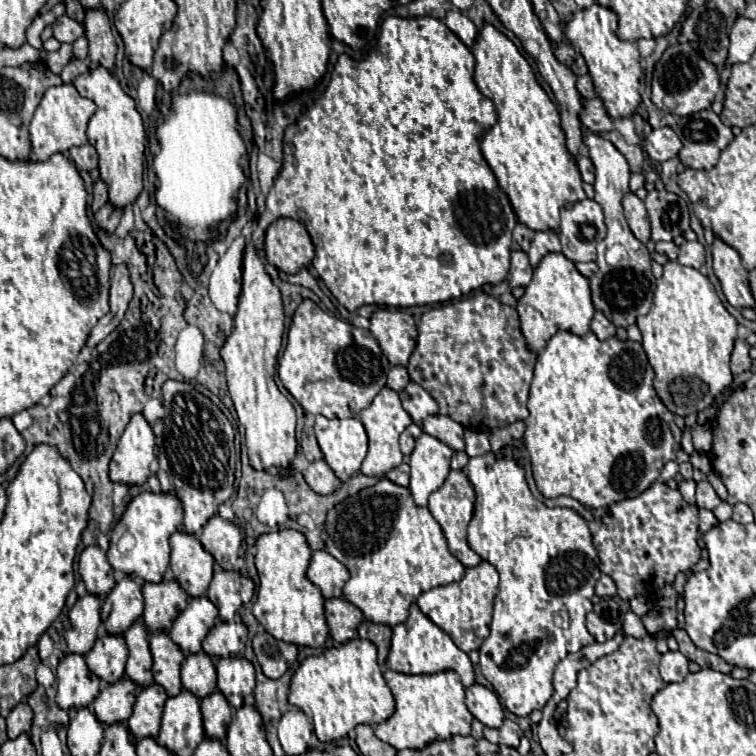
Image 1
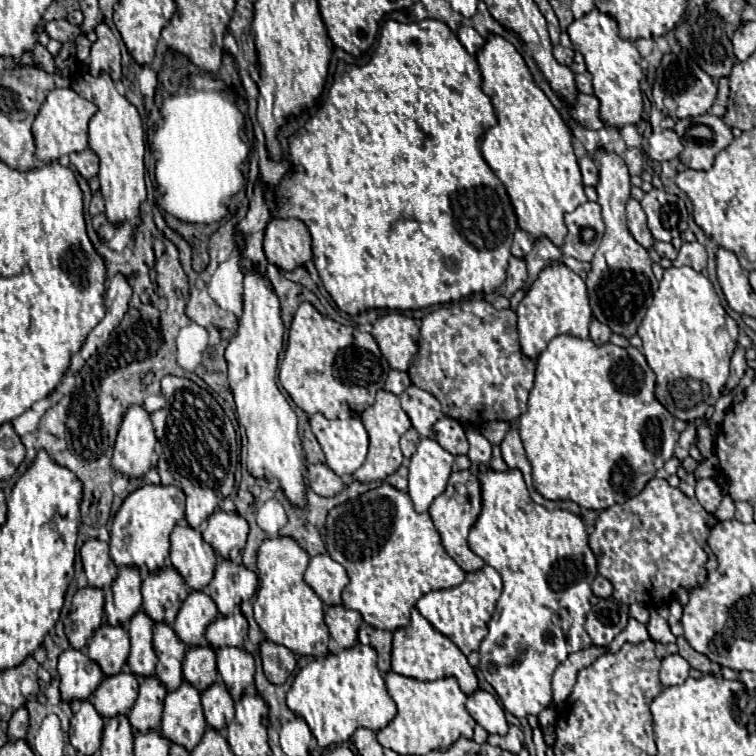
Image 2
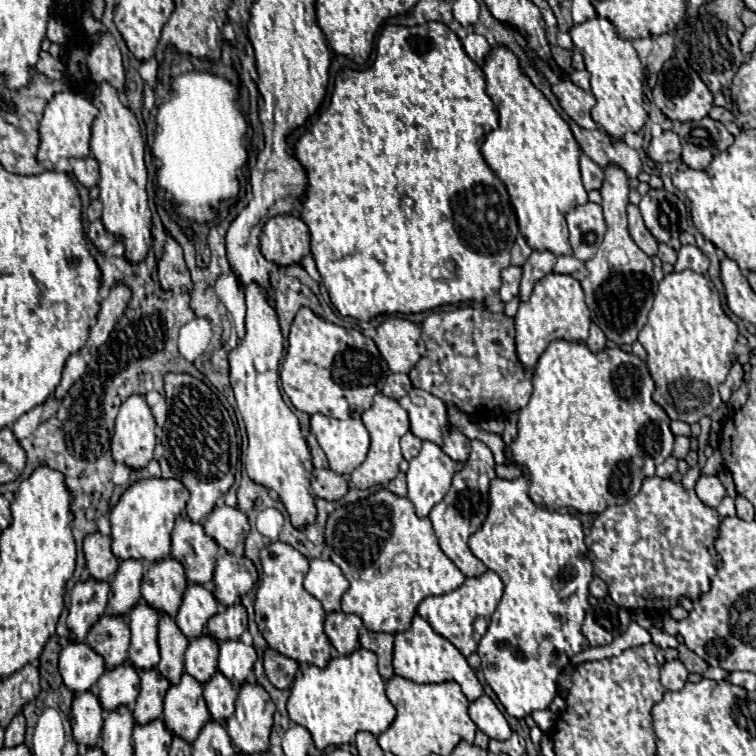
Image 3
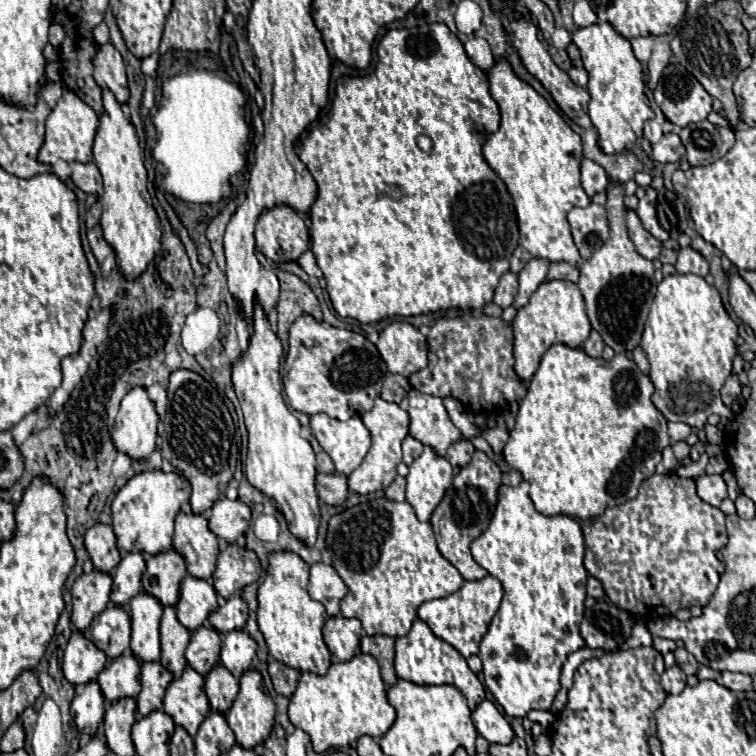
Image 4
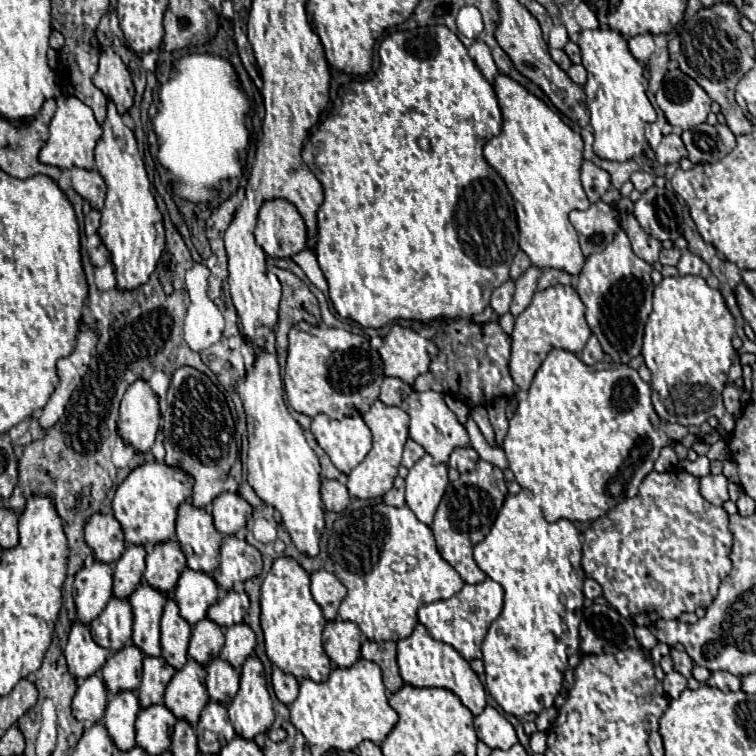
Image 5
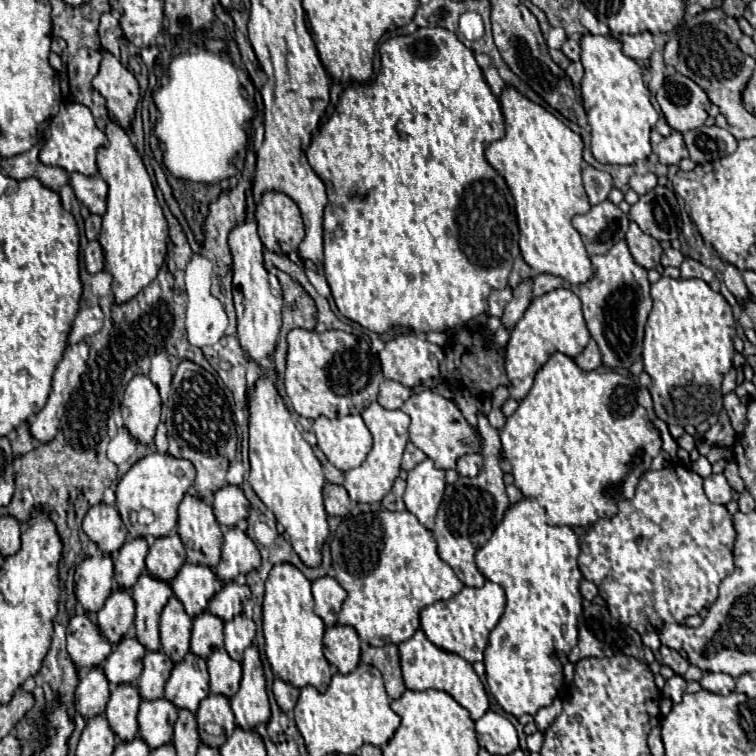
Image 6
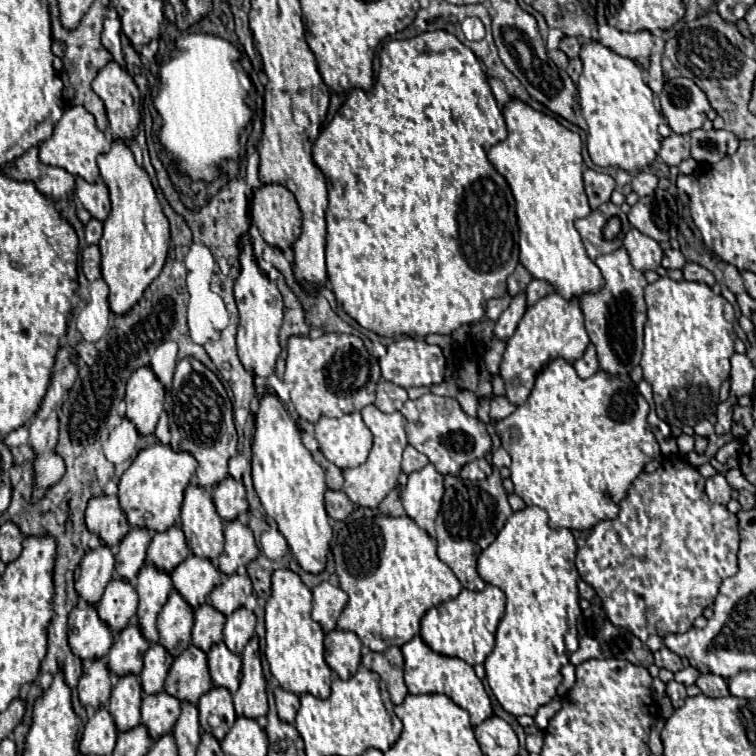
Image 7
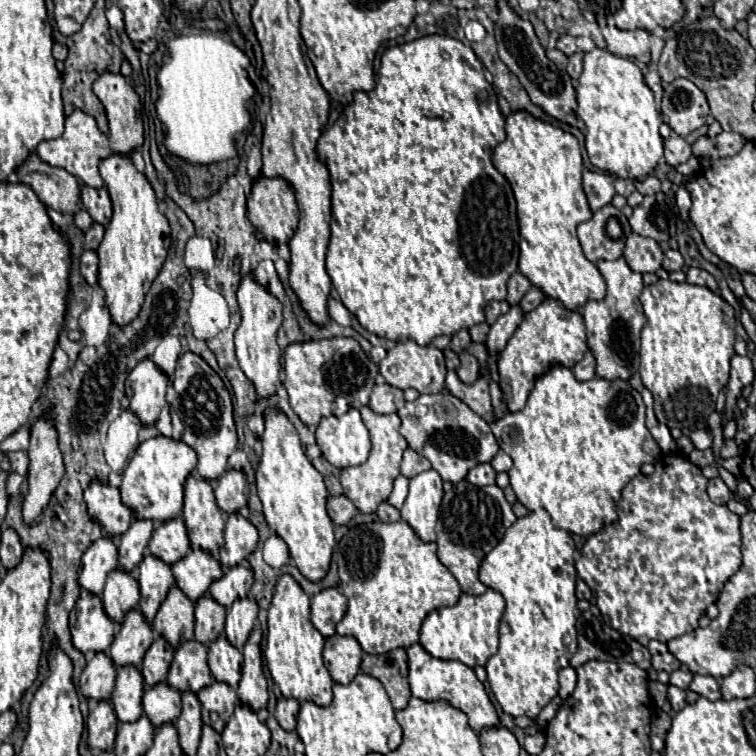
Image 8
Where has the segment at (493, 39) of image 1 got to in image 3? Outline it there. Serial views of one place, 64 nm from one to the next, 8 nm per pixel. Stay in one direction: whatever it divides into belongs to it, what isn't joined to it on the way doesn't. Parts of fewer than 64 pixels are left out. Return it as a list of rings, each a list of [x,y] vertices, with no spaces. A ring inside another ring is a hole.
[[[490,48],[482,70],[486,76],[486,94],[496,104],[500,116],[500,126],[486,134],[482,156],[508,188],[520,234],[534,250],[550,250],[556,256],[572,254],[566,212],[588,202],[578,168],[580,146],[568,124],[522,72],[514,52],[508,48]]]

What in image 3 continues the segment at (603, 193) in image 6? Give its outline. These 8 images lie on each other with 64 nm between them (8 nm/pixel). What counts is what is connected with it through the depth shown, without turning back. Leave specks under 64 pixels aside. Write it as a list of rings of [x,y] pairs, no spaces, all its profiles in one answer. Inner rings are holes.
[[[586,154],[580,156],[580,170],[582,170],[582,182],[586,190],[598,190],[604,182],[604,170],[594,164]]]

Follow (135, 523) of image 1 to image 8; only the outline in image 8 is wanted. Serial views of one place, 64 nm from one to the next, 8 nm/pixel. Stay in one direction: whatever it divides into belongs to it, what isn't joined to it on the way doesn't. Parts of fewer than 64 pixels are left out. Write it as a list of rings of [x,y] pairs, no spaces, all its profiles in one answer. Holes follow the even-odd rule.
[[[164,436],[150,438],[138,446],[134,458],[128,462],[122,474],[120,484],[122,502],[132,510],[136,520],[168,522],[180,516],[182,512],[184,482],[194,468],[196,468],[196,452],[190,446]]]

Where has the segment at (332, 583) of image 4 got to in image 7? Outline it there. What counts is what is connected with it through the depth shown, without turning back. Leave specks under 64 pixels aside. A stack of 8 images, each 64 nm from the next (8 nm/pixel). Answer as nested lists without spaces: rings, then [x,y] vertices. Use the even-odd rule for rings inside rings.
[[[322,582],[314,590],[314,602],[312,602],[312,618],[320,622],[324,632],[330,632],[336,628],[336,620],[342,612],[342,608],[348,602],[346,592],[332,582]]]

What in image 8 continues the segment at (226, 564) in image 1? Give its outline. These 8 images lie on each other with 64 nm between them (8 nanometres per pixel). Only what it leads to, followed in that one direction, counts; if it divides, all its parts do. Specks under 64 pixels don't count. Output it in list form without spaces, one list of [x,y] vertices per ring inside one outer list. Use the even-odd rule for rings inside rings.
[[[228,470],[222,478],[212,482],[214,494],[216,494],[216,504],[222,512],[234,514],[242,506],[246,506],[248,500],[248,482],[244,472],[238,470]]]

